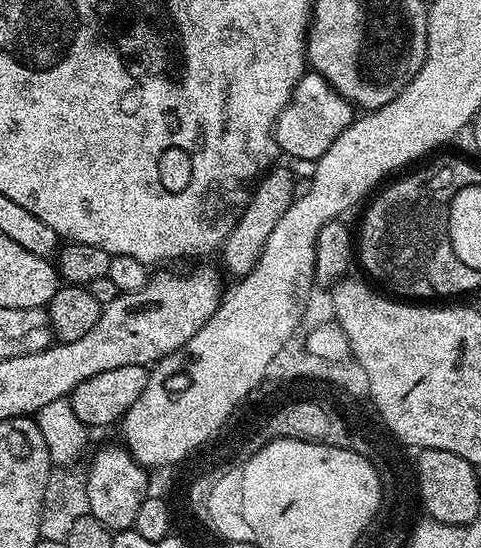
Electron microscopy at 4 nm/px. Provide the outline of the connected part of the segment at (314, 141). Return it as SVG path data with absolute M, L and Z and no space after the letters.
M308 70L293 89L291 100L275 122L275 139L280 152L290 158L317 160L337 141L337 137L356 118L357 111L351 100L340 95L325 77Z

